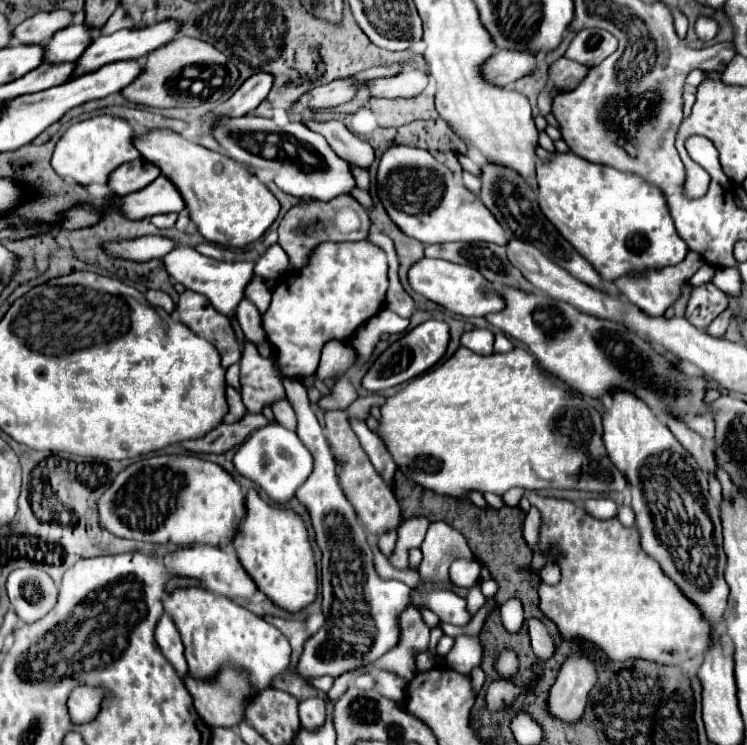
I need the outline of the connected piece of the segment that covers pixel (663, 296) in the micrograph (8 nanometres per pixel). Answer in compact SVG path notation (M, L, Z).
M687 252L683 262L655 270L651 278L619 278L615 284L629 302L647 310L647 314L663 314L679 298L681 284L687 282L703 264L703 256Z

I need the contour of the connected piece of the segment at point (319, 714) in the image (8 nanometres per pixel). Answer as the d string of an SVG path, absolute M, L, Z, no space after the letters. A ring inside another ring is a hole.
M307 698L299 704L299 718L303 728L317 728L325 722L325 702L321 698Z

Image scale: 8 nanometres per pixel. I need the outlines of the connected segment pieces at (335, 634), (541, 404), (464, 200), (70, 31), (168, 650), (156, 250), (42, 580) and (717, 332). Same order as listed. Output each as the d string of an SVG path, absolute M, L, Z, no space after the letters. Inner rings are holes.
M283 378L283 386L297 414L297 422L299 422L297 436L313 456L313 472L307 478L307 482L297 490L295 496L311 516L315 542L323 556L321 558L321 594L323 594L323 612L325 612L323 628L317 630L311 638L307 638L293 672L305 680L325 676L325 674L337 678L345 670L371 664L375 658L395 648L395 642L399 640L395 616L403 612L409 600L413 602L413 606L427 606L429 610L433 610L441 622L467 626L471 622L471 614L467 610L465 598L459 598L453 592L433 592L427 596L413 592L411 596L409 586L403 584L401 580L383 582L375 574L367 536L357 522L357 514L351 502L345 498L339 486L335 458L311 410L307 390L303 388L301 382L289 380L289 378Z
M459 348L449 360L437 364L435 368L427 370L425 374L409 380L405 384L405 388L401 388L395 396L387 398L385 404L379 408L381 410L381 418L379 418L379 426L373 430L385 444L387 452L391 454L393 462L397 464L397 468L409 478L411 482L433 490L437 494L445 494L445 496L453 496L457 500L465 500L467 494L471 492L493 492L493 494L505 494L509 488L523 488L527 492L531 490L539 490L539 488L561 488L561 490L587 490L587 492L621 492L625 488L625 478L619 474L619 470L611 464L611 460L607 458L605 452L605 444L603 444L603 424L601 424L601 414L595 410L595 406L583 398L581 394L569 390L567 386L555 384L553 378L547 376L547 372L543 372L535 358L525 352L523 348L513 348L515 352L505 352L505 354L491 354L491 356L479 356L475 352L471 352L469 348Z
M411 146L389 148L381 158L377 180L379 198L387 214L407 236L425 244L493 242L507 246L505 230L499 226L495 216L459 182L459 178L451 174L449 168L439 164L427 150ZM429 200L437 200L437 204L425 212Z
M85 24L79 26L67 26L51 36L51 40L43 46L43 64L63 64L63 62L75 62L79 54L91 44L93 30L89 30Z
M163 614L157 622L155 640L157 640L163 656L169 660L169 664L175 668L177 676L183 680L189 674L189 670L187 670L187 662L185 662L185 656L183 656L183 646L181 646L179 632L177 632L175 624L171 622L171 618L167 614Z
M143 236L143 238L137 238L137 240L115 242L115 244L105 246L105 250L109 254L129 258L129 260L135 260L135 262L145 262L145 260L151 260L151 258L163 258L173 248L175 248L175 244L169 238L161 238L161 236Z
M37 566L13 570L7 578L11 608L25 622L43 618L57 602L57 586L47 572Z
M725 310L723 314L719 314L719 316L705 328L705 332L707 332L709 336L713 336L713 338L723 338L729 322L731 322L731 310Z

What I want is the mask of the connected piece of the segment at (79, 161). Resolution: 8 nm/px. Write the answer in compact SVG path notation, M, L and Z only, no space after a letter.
M99 114L93 118L81 120L69 126L67 132L59 138L51 164L61 178L71 176L77 184L83 184L83 186L93 182L105 184L109 172L113 172L123 162L131 162L141 156L133 144L135 134L137 134L135 128L125 118L119 118L119 116Z

